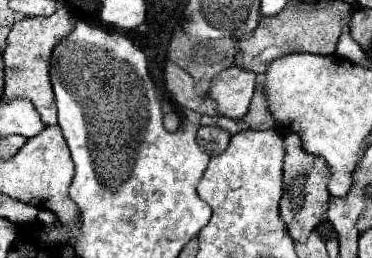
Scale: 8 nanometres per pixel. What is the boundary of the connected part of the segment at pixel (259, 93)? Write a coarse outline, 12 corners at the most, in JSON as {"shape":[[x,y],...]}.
{"shape":[[263,74],[257,78],[249,112],[243,122],[249,130],[267,130],[275,122],[263,96]]}

